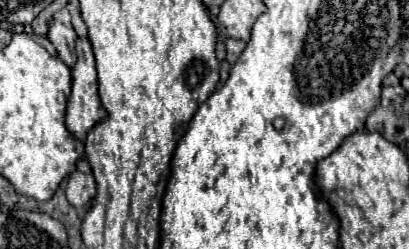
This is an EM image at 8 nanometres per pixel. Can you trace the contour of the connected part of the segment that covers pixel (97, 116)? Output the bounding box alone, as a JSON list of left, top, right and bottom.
[66,39,106,141]

